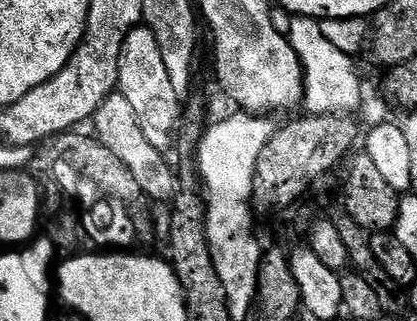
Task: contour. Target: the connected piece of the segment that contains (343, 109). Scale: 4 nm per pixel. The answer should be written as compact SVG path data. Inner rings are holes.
M294 16L289 19L288 37L296 56L302 62L304 75L304 95L306 106L311 115L315 114L350 114L362 102L362 82L358 79L358 70L354 67L355 59L340 52L333 44L324 40L322 23L316 18Z

